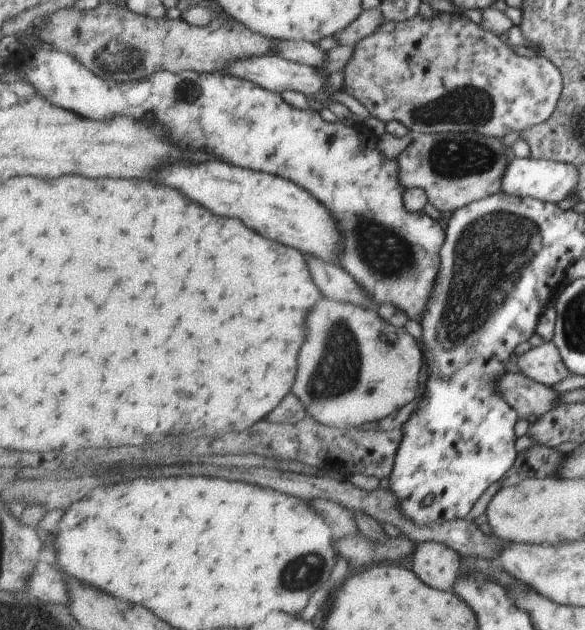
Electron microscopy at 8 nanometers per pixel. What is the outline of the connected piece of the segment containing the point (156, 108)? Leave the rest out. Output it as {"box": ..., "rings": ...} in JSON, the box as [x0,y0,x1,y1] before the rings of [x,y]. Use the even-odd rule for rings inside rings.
{"box":[26,46,446,323],"rings":[[[43,46],[35,54],[28,57],[30,63],[34,65],[26,76],[36,87],[36,89],[52,104],[57,105],[61,108],[66,108],[68,111],[73,111],[76,115],[82,117],[88,117],[88,119],[112,119],[116,117],[118,113],[120,115],[130,115],[130,117],[136,117],[136,119],[148,118],[156,119],[156,121],[162,121],[168,129],[168,135],[174,143],[182,145],[182,147],[194,147],[194,149],[200,149],[200,147],[206,147],[209,152],[212,152],[216,159],[225,161],[229,164],[241,168],[250,168],[261,172],[268,172],[269,174],[276,174],[284,176],[286,179],[294,180],[299,183],[302,187],[305,187],[313,197],[317,197],[322,203],[329,207],[329,210],[333,213],[335,220],[339,223],[343,236],[345,237],[345,251],[339,258],[338,265],[351,273],[356,281],[371,295],[371,298],[377,303],[377,305],[384,305],[385,303],[391,303],[394,306],[405,309],[408,312],[409,319],[416,320],[421,323],[421,317],[424,315],[427,303],[429,302],[430,296],[433,293],[435,283],[437,281],[437,275],[441,267],[441,249],[445,245],[446,232],[442,229],[442,225],[438,223],[437,219],[432,219],[430,215],[426,213],[411,212],[405,206],[405,185],[401,182],[401,165],[399,164],[398,157],[388,159],[380,149],[370,149],[370,136],[371,134],[362,133],[358,131],[356,127],[342,125],[339,120],[335,122],[326,122],[322,119],[319,111],[316,110],[304,110],[295,109],[292,105],[289,105],[280,97],[279,93],[274,93],[272,90],[263,88],[260,84],[254,83],[253,81],[242,79],[238,76],[231,76],[230,74],[221,74],[220,72],[197,72],[197,71],[183,71],[175,74],[174,72],[161,71],[148,78],[142,78],[133,82],[122,83],[116,80],[105,80],[101,76],[97,76],[91,69],[88,69],[85,65],[82,65],[77,59],[74,59],[69,53],[58,51],[56,48]]]}

